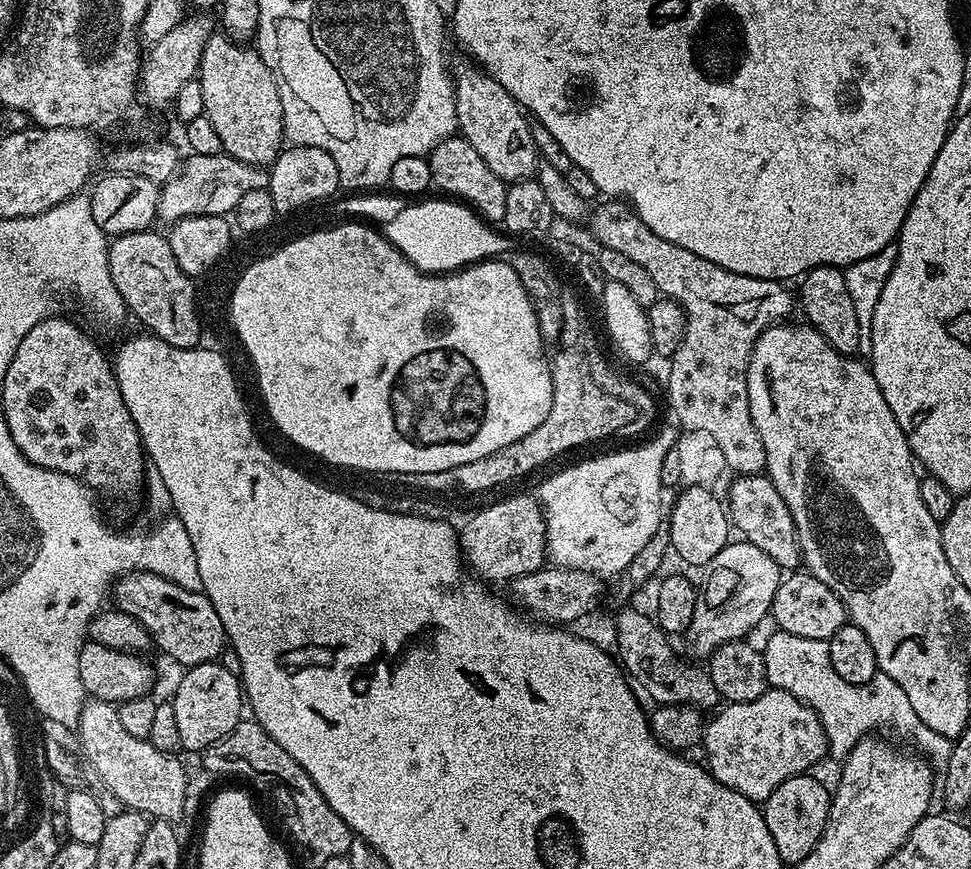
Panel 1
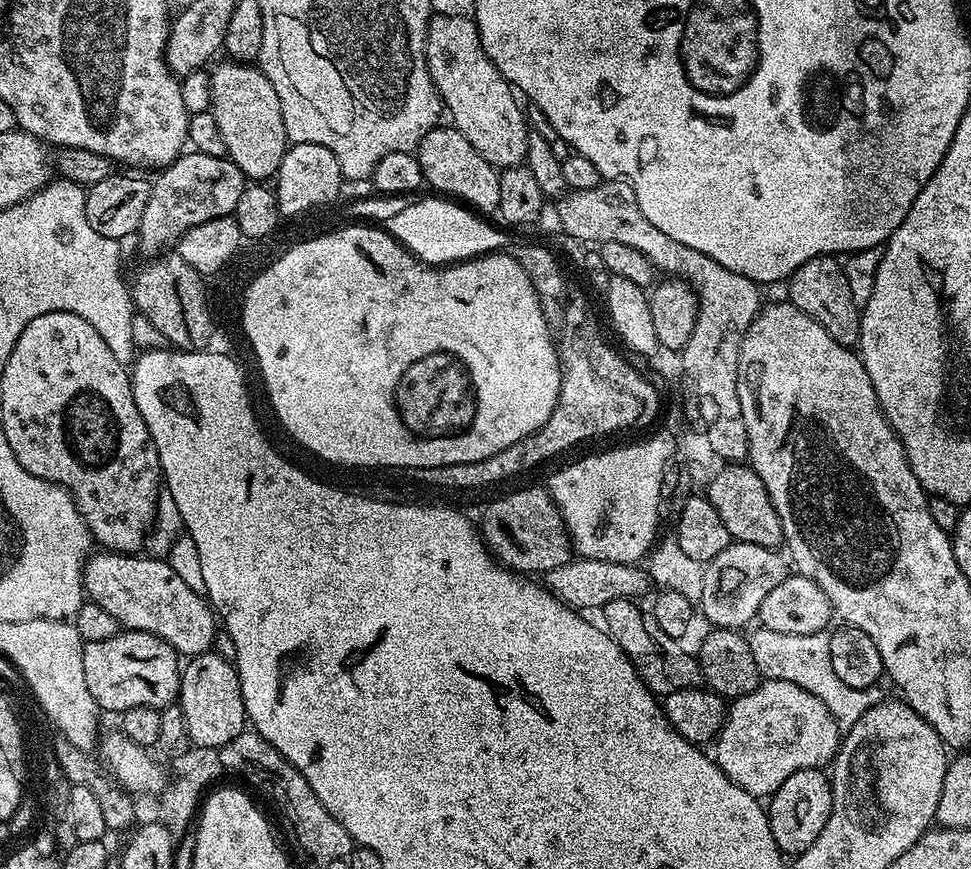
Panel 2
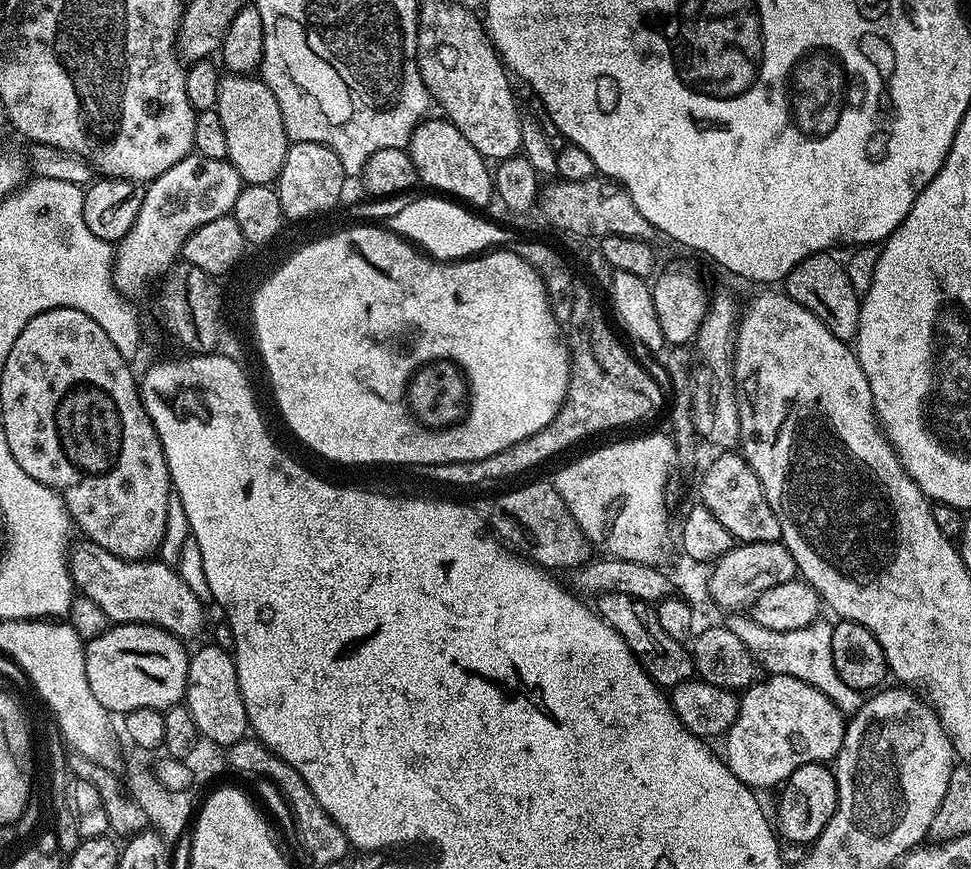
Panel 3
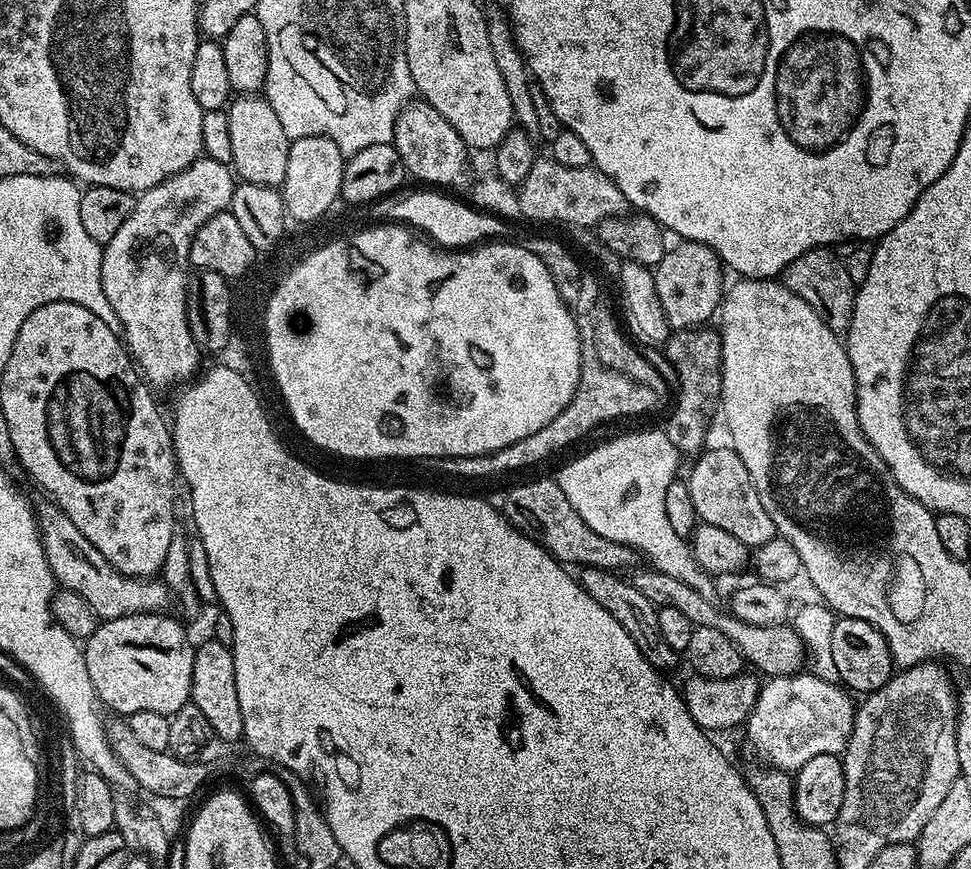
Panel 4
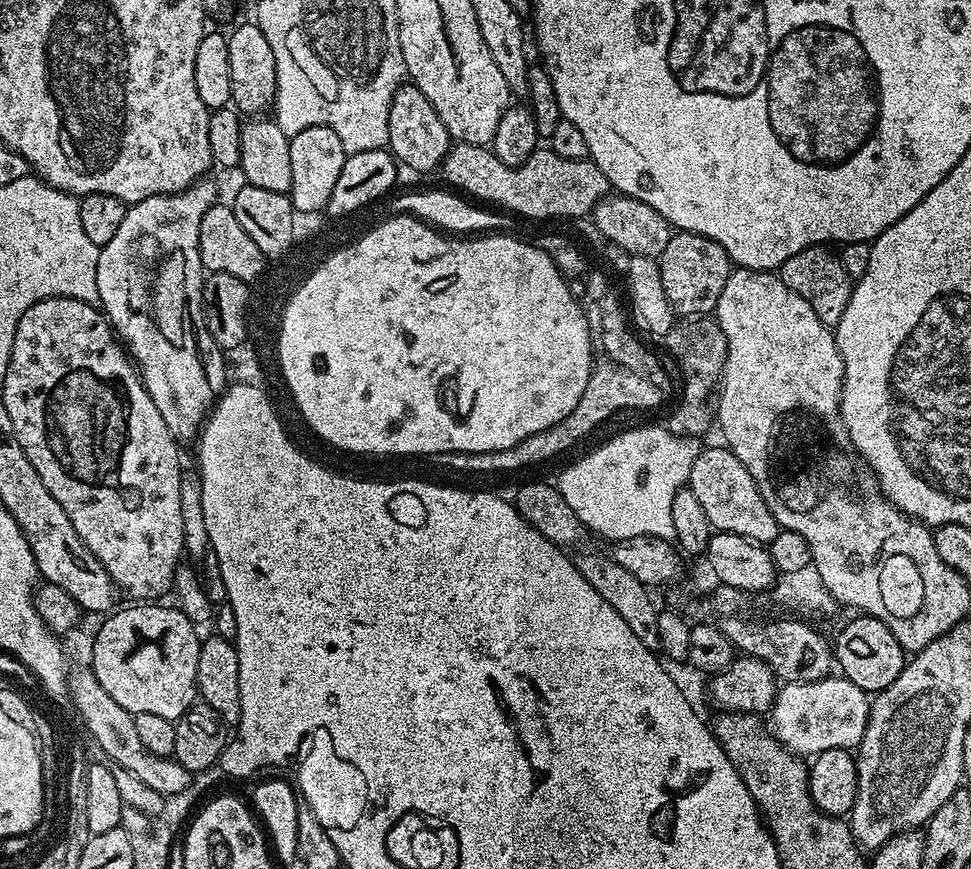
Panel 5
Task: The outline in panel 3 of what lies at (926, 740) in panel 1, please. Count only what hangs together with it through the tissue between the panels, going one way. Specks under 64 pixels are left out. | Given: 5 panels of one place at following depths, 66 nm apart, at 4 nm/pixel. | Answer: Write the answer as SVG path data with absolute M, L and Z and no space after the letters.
M732 614L726 620L726 627L730 634L735 634L750 650L753 660L765 673L776 675L789 675L790 678L801 679L802 682L816 687L832 699L844 714L851 714L859 710L862 703L861 693L855 688L846 686L842 678L838 678L838 670L834 670L834 654L832 653L832 624L817 618L812 623L802 626L801 629L770 630L764 626L756 625L748 614Z

